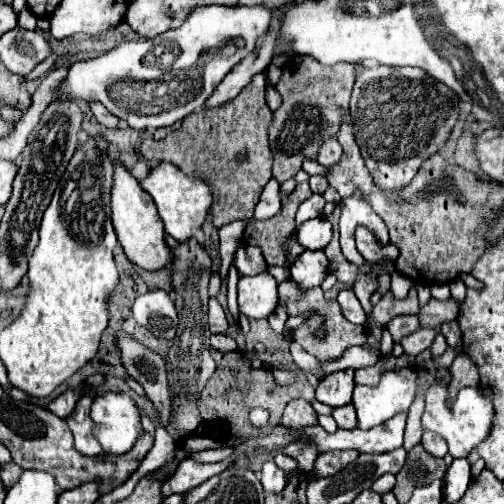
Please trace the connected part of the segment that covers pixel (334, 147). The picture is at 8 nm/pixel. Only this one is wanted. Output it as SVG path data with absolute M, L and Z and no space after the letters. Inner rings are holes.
M332 137L332 139L326 139L326 141L320 145L320 151L318 151L316 161L318 161L320 165L324 165L324 167L330 167L330 165L338 163L340 155L342 155L342 147L340 147L340 143L336 141L336 137Z

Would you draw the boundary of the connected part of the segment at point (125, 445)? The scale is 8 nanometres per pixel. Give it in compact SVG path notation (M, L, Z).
M124 393L98 395L92 403L90 417L98 425L94 435L108 455L122 455L130 451L136 439L144 433L140 425L140 411Z

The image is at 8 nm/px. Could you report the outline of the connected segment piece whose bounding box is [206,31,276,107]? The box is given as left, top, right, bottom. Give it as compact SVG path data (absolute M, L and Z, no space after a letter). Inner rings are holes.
M274 31L262 39L258 39L256 51L248 57L244 57L226 77L224 81L216 87L216 91L210 95L206 107L220 107L224 103L228 103L228 99L234 99L242 87L246 83L250 83L250 79L256 73L266 71L266 67L270 65L270 59L274 55L274 47L276 47L276 39L274 39Z

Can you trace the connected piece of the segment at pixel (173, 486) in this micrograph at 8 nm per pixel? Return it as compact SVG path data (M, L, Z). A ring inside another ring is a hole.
M228 457L220 463L198 463L198 461L192 461L192 459L184 459L178 465L172 479L164 481L162 499L166 499L172 493L188 493L190 489L194 489L196 485L200 485L206 479L214 477L216 473L222 473L230 463L233 464L237 460L238 458Z

